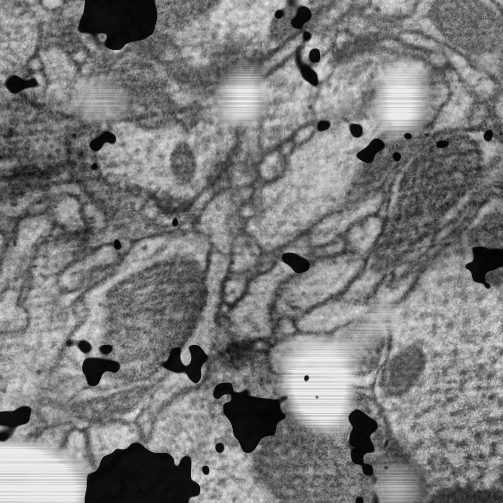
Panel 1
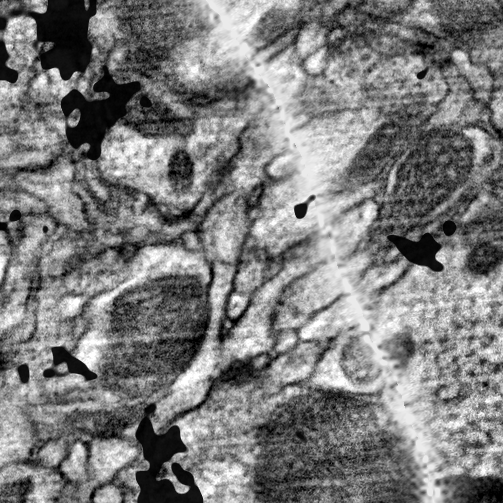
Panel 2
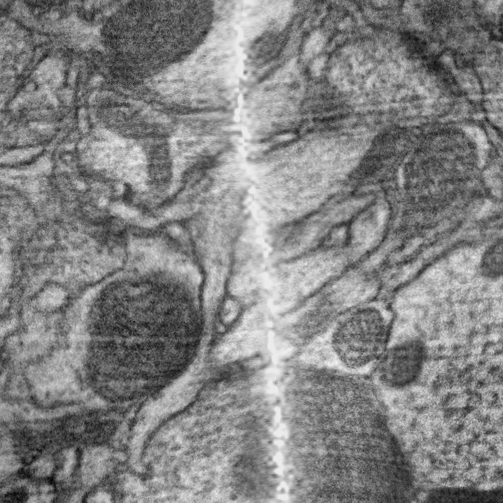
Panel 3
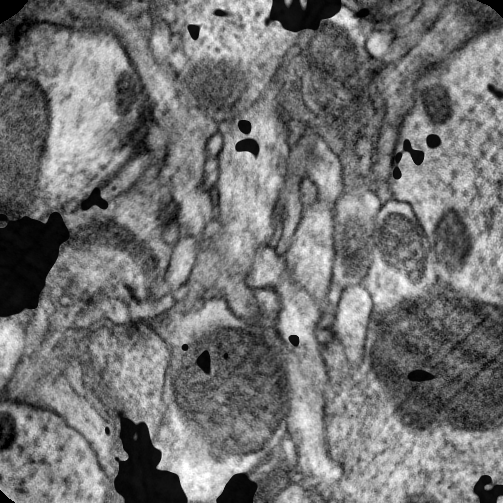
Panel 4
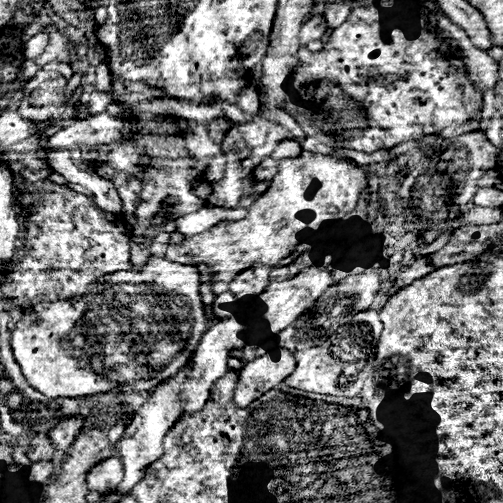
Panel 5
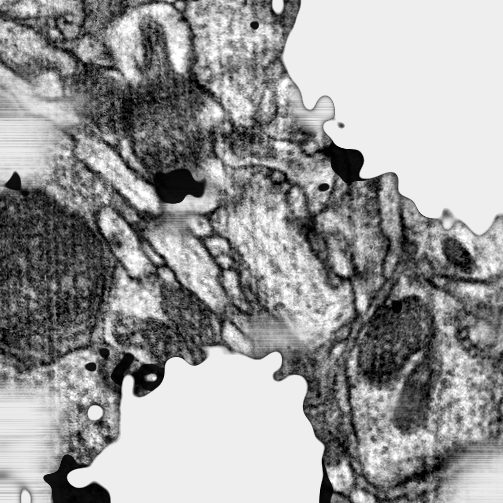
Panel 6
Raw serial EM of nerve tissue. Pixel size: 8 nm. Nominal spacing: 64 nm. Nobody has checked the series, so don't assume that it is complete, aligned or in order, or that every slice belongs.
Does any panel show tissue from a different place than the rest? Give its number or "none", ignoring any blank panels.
none

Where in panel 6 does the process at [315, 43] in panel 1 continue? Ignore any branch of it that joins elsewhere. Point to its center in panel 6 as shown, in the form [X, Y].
[482, 334]

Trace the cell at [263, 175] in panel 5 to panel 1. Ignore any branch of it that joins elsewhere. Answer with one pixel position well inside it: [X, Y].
[273, 165]

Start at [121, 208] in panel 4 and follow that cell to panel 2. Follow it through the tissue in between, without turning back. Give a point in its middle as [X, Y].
[157, 143]

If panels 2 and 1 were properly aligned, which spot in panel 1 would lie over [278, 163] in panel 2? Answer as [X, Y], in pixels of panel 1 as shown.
[266, 163]

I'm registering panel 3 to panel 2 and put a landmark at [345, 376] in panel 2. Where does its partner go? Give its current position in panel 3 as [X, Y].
[338, 356]

